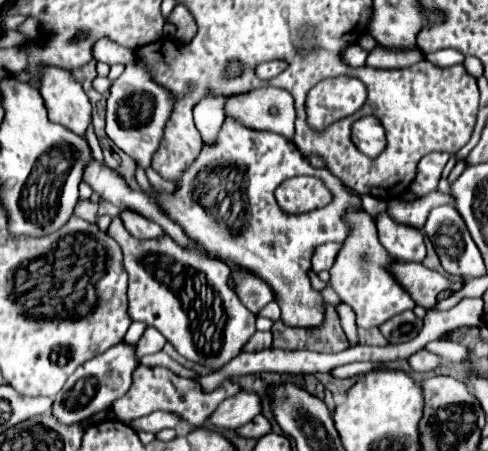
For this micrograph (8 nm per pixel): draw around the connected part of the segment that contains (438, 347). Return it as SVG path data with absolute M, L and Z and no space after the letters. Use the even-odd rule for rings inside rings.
M434 340L434 342L428 342L424 348L446 356L446 360L466 360L466 348L462 344L458 344L458 342Z

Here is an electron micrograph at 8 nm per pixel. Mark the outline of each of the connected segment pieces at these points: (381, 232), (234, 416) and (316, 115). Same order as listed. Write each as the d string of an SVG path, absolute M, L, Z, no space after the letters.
M380 212L378 218L378 236L382 246L390 256L402 262L422 262L426 256L424 232L420 228L396 222L388 212Z
M238 392L238 396L232 396L230 400L224 400L218 406L218 412L210 416L210 424L220 430L240 428L248 424L254 416L262 412L262 402L256 392Z
M326 78L318 82L306 100L308 124L312 128L326 128L341 118L355 113L366 100L366 88L356 78Z

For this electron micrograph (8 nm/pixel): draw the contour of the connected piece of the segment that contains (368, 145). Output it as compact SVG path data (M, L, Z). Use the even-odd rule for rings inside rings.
M364 116L352 126L352 140L362 154L376 158L386 148L386 135L382 122L376 116Z

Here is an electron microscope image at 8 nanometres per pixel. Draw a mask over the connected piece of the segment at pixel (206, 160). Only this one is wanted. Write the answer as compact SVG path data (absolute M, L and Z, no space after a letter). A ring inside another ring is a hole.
M226 118L214 144L204 144L196 160L176 180L172 194L150 188L160 210L174 220L190 240L212 256L218 256L232 272L248 270L264 280L282 310L282 322L292 328L318 328L324 324L324 300L310 284L310 258L316 246L340 242L348 236L342 220L346 208L360 208L360 200L344 190L330 170L312 168L294 142L274 132L260 132ZM316 176L332 194L332 202L320 210L286 214L274 200L274 190L288 178Z

